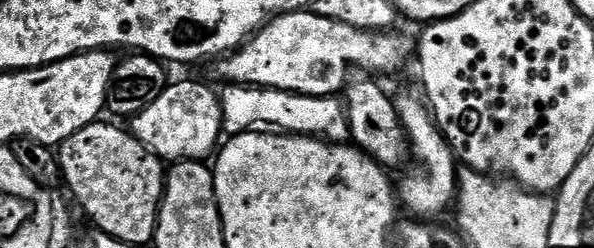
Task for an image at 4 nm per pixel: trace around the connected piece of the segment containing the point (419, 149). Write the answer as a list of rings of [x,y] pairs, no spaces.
[[[413,95],[396,96],[397,112],[401,118],[401,126],[409,135],[411,155],[414,160],[422,159],[429,171],[413,171],[402,183],[399,183],[399,199],[409,211],[414,211],[417,217],[437,217],[445,206],[454,202],[457,193],[458,160],[442,135],[432,114],[420,98]]]

